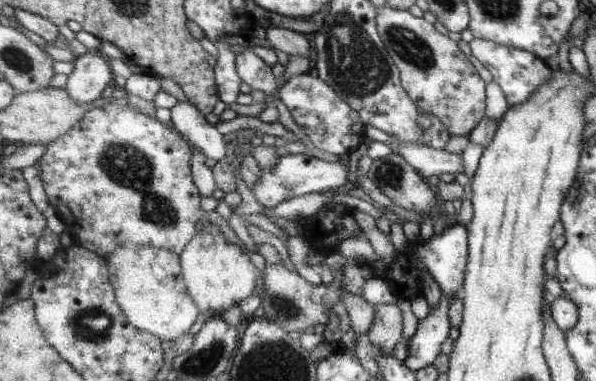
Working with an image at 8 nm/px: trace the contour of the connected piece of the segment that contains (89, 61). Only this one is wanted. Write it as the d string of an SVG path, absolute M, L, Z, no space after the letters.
M89 50L75 59L75 68L69 75L65 89L73 96L77 103L87 103L103 97L105 88L113 84L113 71L109 60L103 59L99 52Z

